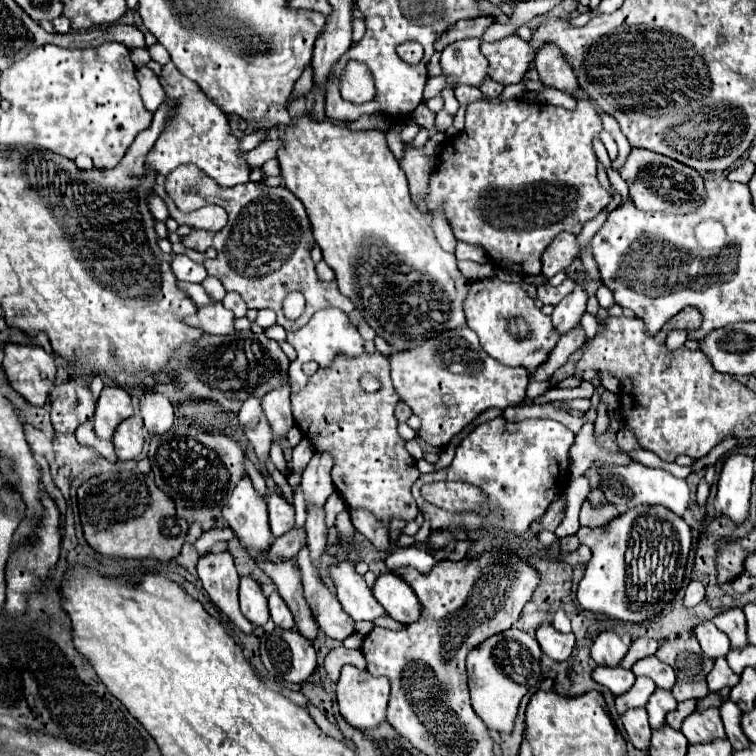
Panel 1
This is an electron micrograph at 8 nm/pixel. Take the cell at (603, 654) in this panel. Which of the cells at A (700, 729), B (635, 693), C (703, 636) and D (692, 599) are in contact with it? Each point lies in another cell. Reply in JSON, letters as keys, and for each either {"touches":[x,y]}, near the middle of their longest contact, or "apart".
{"A":"apart","B":"apart","C":"apart","D":"apart"}

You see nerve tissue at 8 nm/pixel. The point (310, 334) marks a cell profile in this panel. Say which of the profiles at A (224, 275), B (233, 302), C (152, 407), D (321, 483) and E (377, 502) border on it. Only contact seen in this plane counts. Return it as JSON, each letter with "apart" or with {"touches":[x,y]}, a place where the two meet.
{"A":{"touches":[315,312]},"B":"apart","C":"apart","D":"apart","E":{"touches":[343,355]}}

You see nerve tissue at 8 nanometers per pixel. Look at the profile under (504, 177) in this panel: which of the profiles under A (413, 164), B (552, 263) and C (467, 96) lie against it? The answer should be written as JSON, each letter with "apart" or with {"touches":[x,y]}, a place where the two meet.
{"A":{"touches":[427,195]},"B":{"touches":[550,243]},"C":{"touches":[475,101]}}

